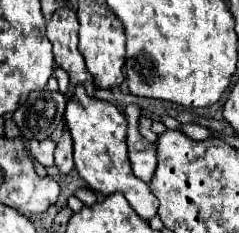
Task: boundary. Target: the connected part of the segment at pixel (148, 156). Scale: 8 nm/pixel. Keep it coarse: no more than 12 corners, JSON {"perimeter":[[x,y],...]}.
{"perimeter":[[128,105],[128,155],[132,171],[150,181],[156,145],[138,133],[140,109]]}

